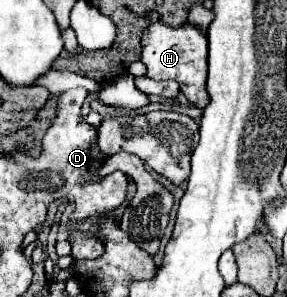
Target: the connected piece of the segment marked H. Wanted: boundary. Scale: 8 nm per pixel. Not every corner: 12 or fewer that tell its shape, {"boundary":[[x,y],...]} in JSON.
{"boundary":[[154,22],[140,62],[176,80],[196,108],[206,92],[208,40],[198,26]]}

